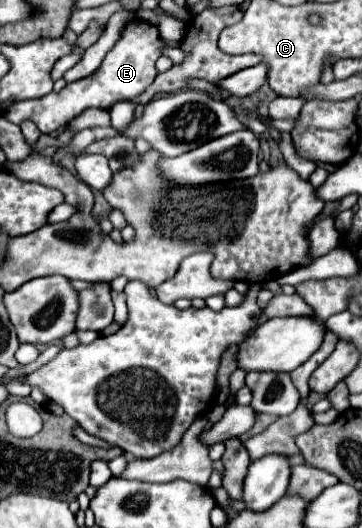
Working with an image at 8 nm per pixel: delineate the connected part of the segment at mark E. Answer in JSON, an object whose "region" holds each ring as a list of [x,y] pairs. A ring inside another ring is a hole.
{"region":[[[129,21],[123,27],[121,37],[117,39],[117,43],[113,45],[113,49],[105,55],[101,67],[91,73],[85,79],[79,79],[77,83],[67,83],[57,97],[41,97],[31,101],[31,115],[35,115],[35,119],[43,119],[43,123],[39,123],[39,127],[65,127],[71,119],[75,119],[79,113],[83,113],[89,107],[97,107],[97,109],[111,109],[117,101],[125,101],[125,99],[135,99],[137,95],[141,95],[155,79],[157,71],[155,71],[155,61],[161,57],[159,51],[163,47],[167,47],[169,43],[165,43],[159,37],[159,31],[153,23],[149,21]]]}

